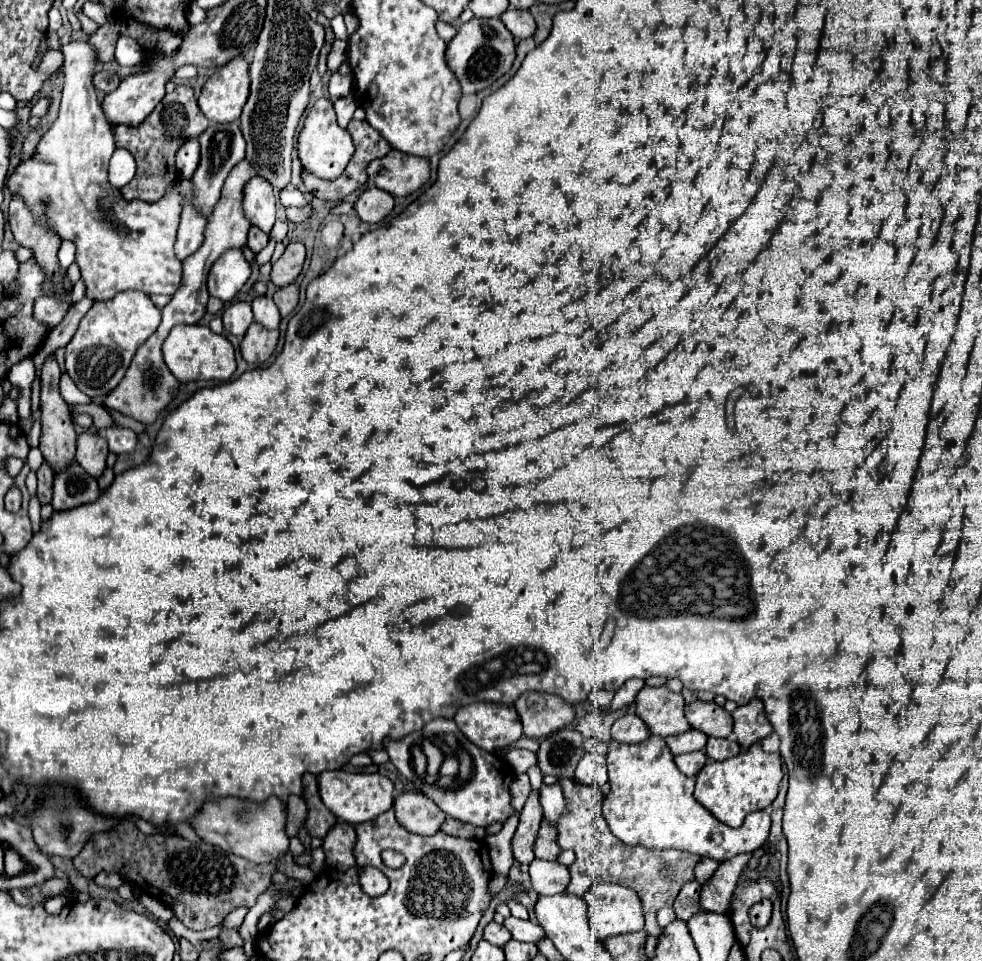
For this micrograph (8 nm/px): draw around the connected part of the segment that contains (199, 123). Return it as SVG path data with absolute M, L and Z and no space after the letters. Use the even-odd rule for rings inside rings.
M176 86L176 90L166 94L162 102L152 110L152 114L136 128L114 126L112 134L116 146L126 148L136 160L136 176L120 190L122 196L126 200L140 198L144 202L158 202L162 196L166 196L178 182L178 172L174 166L176 152L186 140L198 138L204 128L208 128L208 120L200 112L194 90L190 86Z

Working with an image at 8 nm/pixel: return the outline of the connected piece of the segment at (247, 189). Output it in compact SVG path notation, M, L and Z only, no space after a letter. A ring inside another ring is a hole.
M260 176L248 180L242 192L242 208L244 208L244 216L250 220L252 226L260 228L262 232L270 232L276 220L272 186Z

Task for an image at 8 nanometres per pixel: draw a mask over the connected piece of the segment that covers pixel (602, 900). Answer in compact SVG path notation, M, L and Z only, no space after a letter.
M596 884L586 894L584 900L588 904L588 924L590 932L596 934L598 940L604 940L608 936L638 932L644 928L644 916L642 916L642 904L636 892L626 886L618 884Z

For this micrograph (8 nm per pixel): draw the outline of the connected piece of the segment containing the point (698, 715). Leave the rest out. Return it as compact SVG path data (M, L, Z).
M694 700L686 706L686 720L694 730L704 732L706 736L726 738L732 732L732 716L716 702Z

